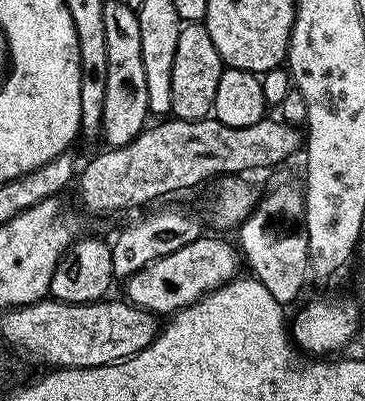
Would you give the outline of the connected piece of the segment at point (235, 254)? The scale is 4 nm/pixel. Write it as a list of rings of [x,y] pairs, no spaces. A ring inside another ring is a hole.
[[[200,234],[196,240],[189,242],[189,246],[181,246],[181,250],[173,250],[173,254],[165,254],[165,258],[157,258],[149,266],[126,277],[125,296],[136,308],[156,314],[174,314],[196,304],[204,296],[226,289],[226,284],[240,275],[239,266],[241,268],[241,253],[232,241],[230,244],[227,240]]]

